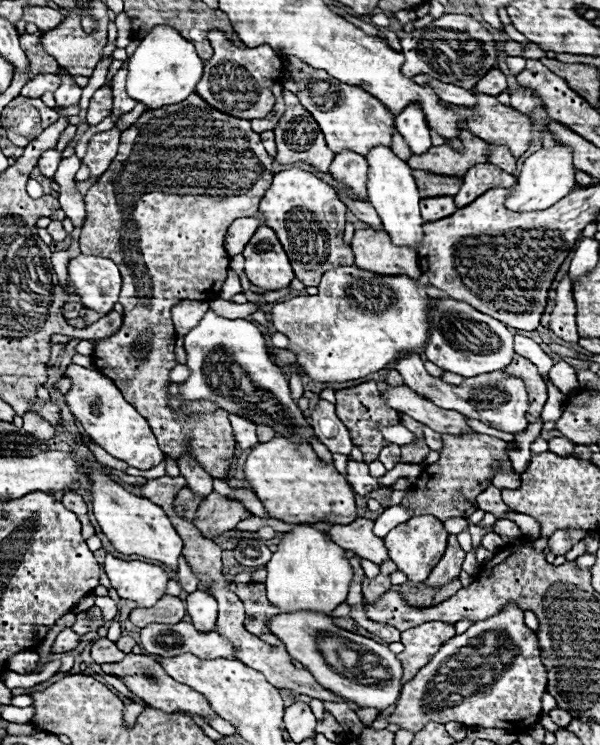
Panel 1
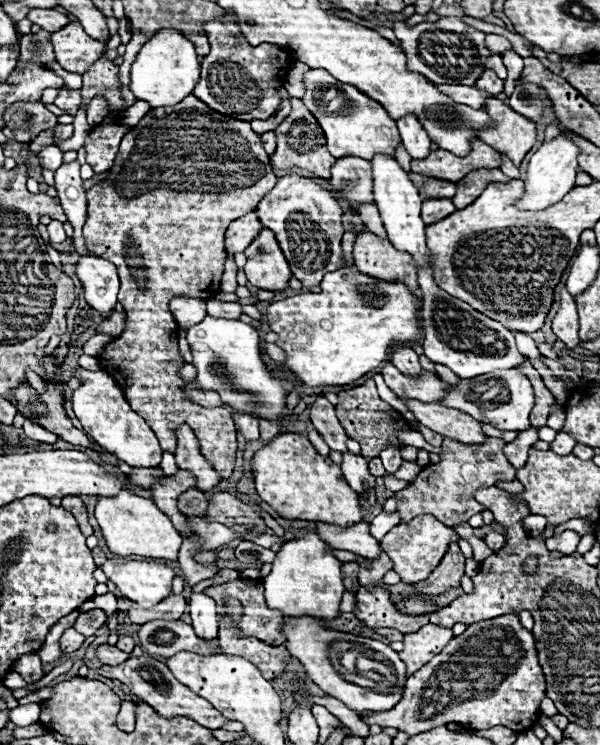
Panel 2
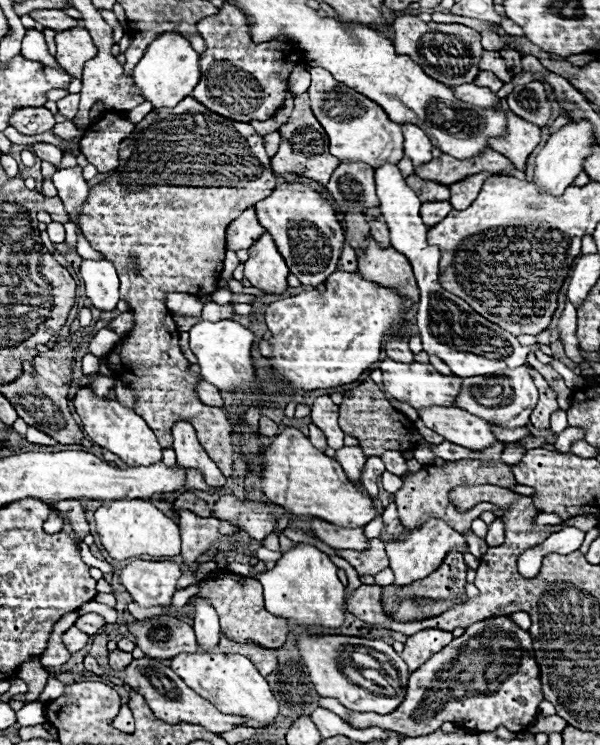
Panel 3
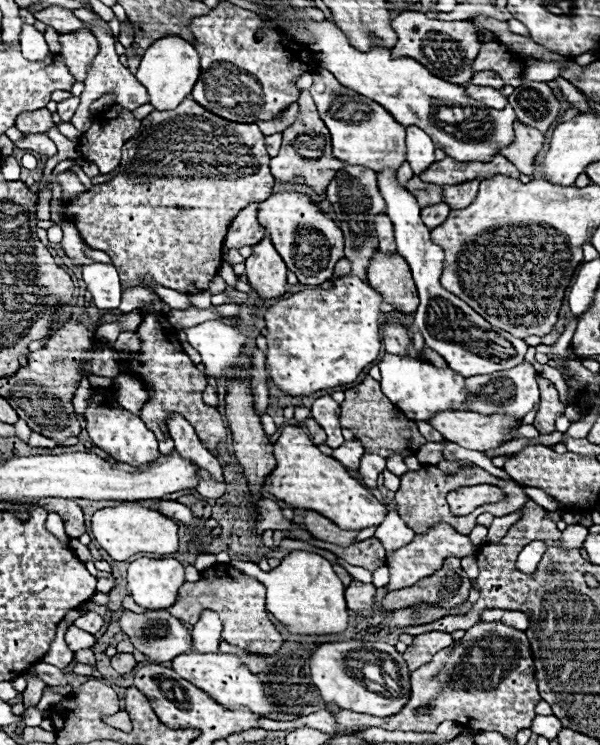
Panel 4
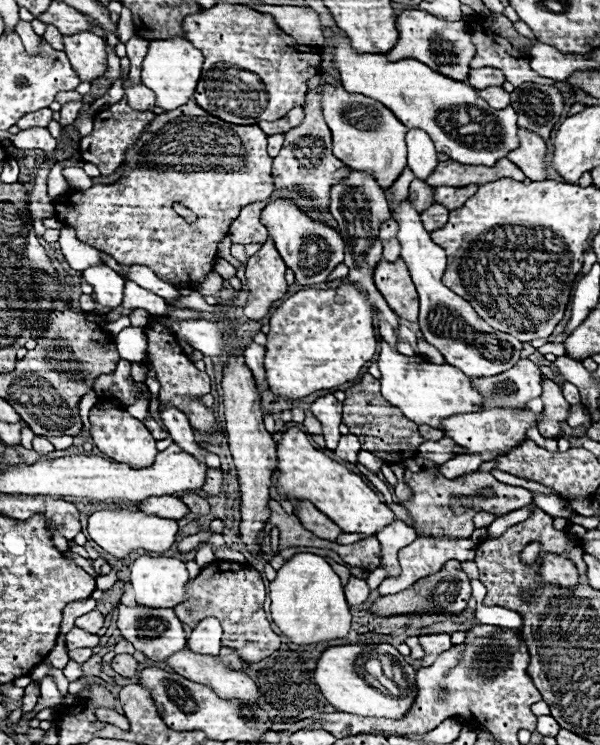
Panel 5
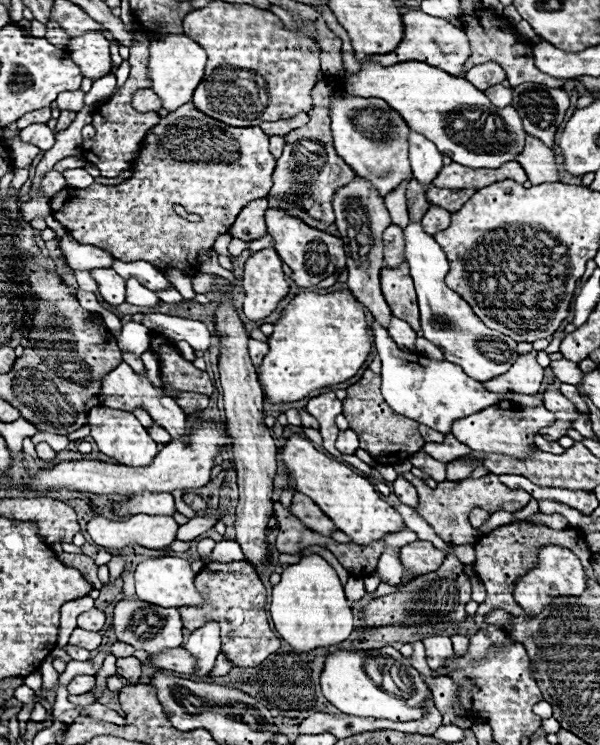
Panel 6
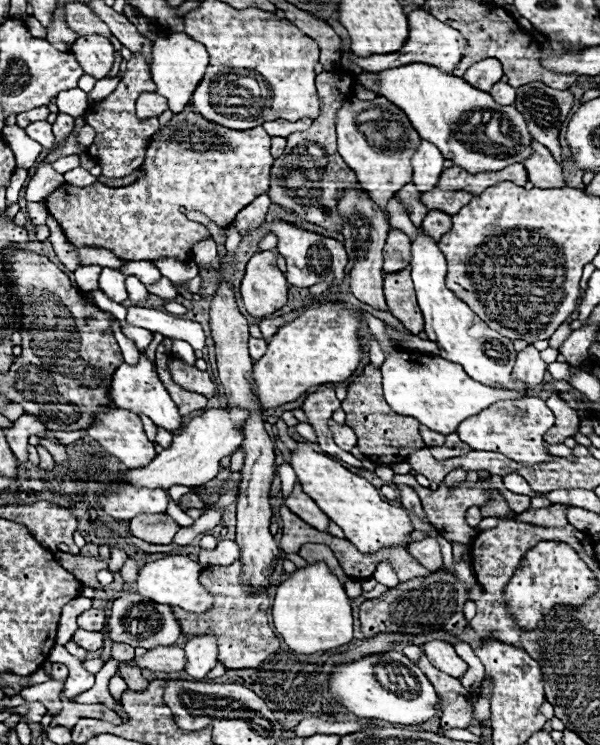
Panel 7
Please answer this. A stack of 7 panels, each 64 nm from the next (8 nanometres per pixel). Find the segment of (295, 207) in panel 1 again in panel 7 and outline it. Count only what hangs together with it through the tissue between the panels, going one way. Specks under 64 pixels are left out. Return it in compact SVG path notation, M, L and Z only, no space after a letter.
M274 220L272 222L272 234L278 236L278 252L286 260L286 280L290 286L296 288L308 288L320 282L328 282L330 286L340 286L344 282L344 268L348 262L346 250L338 240L300 230L288 222Z

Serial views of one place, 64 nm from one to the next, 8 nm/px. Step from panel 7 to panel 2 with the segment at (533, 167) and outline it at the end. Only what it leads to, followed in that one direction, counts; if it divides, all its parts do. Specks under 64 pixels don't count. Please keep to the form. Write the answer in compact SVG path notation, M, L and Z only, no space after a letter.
M498 98L486 100L484 110L492 116L494 128L478 132L480 140L500 154L506 154L516 166L520 166L536 142L536 124L528 118L518 116Z

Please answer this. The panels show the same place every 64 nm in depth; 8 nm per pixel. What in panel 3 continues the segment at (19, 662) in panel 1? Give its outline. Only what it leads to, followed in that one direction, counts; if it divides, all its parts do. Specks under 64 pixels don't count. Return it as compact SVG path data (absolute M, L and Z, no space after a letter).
M32 658L30 662L22 664L22 670L18 670L18 678L22 678L28 684L28 692L26 692L26 702L36 702L38 696L42 694L48 674L40 664L40 658Z

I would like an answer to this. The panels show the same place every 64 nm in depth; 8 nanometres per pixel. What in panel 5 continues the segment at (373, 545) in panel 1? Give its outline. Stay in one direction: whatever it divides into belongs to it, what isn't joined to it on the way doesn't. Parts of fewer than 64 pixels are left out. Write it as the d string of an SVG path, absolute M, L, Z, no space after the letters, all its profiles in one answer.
M298 500L294 514L300 518L300 522L304 524L306 530L314 532L320 538L334 542L342 534L342 530L334 522L330 522L330 518L326 518L326 514L322 514L312 502Z

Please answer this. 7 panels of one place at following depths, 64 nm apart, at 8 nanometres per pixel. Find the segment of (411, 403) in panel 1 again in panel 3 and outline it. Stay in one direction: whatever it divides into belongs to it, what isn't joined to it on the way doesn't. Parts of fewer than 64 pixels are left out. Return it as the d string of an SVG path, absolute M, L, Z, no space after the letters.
M426 408L418 414L430 430L458 446L470 450L486 450L496 442L496 436L492 434L494 424L462 408Z

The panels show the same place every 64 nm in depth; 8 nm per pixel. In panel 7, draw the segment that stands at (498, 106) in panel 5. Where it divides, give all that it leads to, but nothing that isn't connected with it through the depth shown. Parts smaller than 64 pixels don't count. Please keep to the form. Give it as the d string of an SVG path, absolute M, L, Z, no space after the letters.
M496 82L494 88L490 90L490 94L492 94L492 98L494 98L498 104L502 104L502 106L510 106L510 104L516 100L516 88L512 88L512 86L506 84L506 82Z

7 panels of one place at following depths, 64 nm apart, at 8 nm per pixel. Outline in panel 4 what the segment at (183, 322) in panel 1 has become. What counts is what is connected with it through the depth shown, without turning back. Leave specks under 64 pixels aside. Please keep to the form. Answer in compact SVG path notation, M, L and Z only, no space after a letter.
M144 280L146 286L154 286L154 292L170 306L170 308L192 308L192 304L188 302L188 294L182 294L182 292L176 292L176 290L170 290L170 288L164 288L160 284L154 284L152 280Z

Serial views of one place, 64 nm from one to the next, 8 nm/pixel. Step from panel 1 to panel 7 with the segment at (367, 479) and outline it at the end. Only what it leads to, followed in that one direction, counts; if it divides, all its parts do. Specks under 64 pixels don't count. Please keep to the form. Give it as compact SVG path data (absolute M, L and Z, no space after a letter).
M332 420L332 422L328 424L328 428L330 428L330 432L332 432L334 442L336 442L342 450L350 452L350 450L356 446L356 434L354 434L346 424L338 424L338 422Z

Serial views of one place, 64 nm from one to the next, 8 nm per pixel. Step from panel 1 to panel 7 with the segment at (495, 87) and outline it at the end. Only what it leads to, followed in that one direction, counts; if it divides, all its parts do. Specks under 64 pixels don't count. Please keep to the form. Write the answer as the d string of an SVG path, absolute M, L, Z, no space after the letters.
M486 58L486 60L480 60L480 62L472 64L462 78L466 82L470 82L478 90L490 92L494 82L498 82L502 76L504 76L502 64L498 60L494 60L494 58Z

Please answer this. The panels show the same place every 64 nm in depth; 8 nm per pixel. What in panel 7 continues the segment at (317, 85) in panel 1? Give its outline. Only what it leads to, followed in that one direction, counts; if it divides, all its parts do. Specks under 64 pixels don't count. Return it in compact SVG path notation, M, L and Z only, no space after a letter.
M378 96L374 100L346 100L342 104L342 108L338 110L338 120L336 120L336 132L338 132L338 154L344 158L344 162L356 172L360 186L370 194L370 198L382 208L386 220L388 220L388 212L386 212L386 204L390 198L396 196L396 192L402 190L402 186L406 186L412 178L412 164L410 158L414 156L414 150L420 146L422 138L418 136L418 132L414 130L414 126L410 124L410 120L406 118L406 114L394 106L388 98Z

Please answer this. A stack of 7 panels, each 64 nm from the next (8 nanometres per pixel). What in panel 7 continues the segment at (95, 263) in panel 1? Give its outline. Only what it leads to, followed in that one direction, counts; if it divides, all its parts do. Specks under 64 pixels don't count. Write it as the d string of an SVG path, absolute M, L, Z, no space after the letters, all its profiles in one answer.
M104 268L100 272L100 288L114 302L124 302L128 298L128 292L124 288L124 280L126 280L126 276L122 272L118 272L118 270Z

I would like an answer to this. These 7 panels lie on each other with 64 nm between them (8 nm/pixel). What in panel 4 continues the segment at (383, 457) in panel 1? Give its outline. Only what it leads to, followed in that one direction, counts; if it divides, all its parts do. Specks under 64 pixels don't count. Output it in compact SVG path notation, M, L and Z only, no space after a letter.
M392 454L390 458L386 458L386 468L390 470L390 472L394 472L394 474L404 474L408 468L406 468L406 464L404 464L404 460L402 460L402 456L398 456L398 454Z

